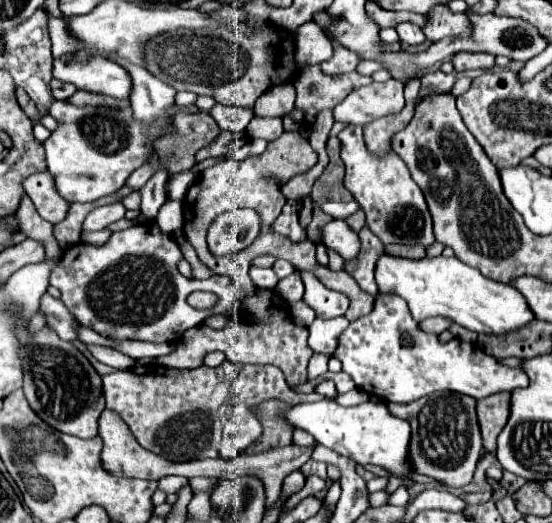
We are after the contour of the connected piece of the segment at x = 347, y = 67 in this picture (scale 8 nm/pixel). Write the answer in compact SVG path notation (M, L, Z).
M334 44L334 56L330 60L322 62L322 70L326 74L344 74L344 72L352 72L358 62L360 62L358 54L352 54L344 46Z

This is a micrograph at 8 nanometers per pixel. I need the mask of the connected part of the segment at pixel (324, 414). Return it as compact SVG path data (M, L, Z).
M322 400L314 404L298 404L286 412L286 420L294 428L302 428L314 436L316 442L336 450L342 456L350 456L358 464L380 466L400 480L410 480L416 470L408 458L410 424L404 418L396 418L384 402L364 402L352 408L338 406L334 400Z

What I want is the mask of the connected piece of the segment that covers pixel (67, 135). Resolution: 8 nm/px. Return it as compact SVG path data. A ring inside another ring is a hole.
M56 100L48 110L58 122L58 130L44 142L48 172L54 178L58 194L66 200L98 200L114 194L126 178L144 164L150 138L160 137L160 128L132 120L132 110L78 108Z

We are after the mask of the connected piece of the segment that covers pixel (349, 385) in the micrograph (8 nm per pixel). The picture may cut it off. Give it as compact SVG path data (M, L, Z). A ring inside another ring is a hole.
M326 372L322 378L326 378L326 380L334 380L338 394L344 394L344 392L348 392L348 390L352 390L352 388L356 387L352 378L350 378L350 376L346 376L344 372L338 372L338 374Z

